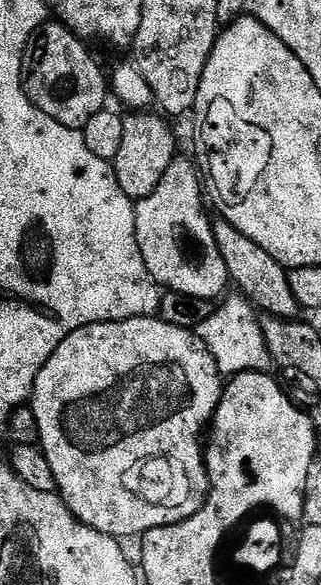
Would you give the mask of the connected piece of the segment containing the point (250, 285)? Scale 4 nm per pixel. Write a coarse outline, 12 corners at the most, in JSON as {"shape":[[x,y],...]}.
{"shape":[[230,223],[216,245],[237,290],[267,316],[300,306],[287,268]]}

